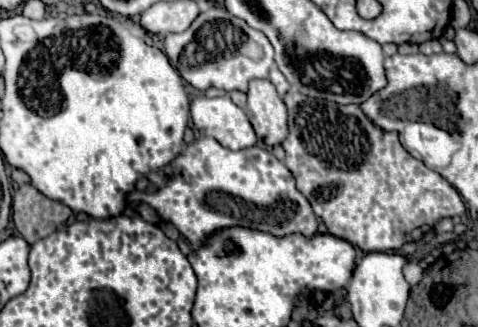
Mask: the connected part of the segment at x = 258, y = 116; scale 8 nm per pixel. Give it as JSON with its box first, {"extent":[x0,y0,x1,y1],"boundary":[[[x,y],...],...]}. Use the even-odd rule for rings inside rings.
{"extent":[246,79,288,145],"boundary":[[[268,79],[250,81],[246,115],[264,145],[282,145],[288,135],[288,113],[284,101]]]}

